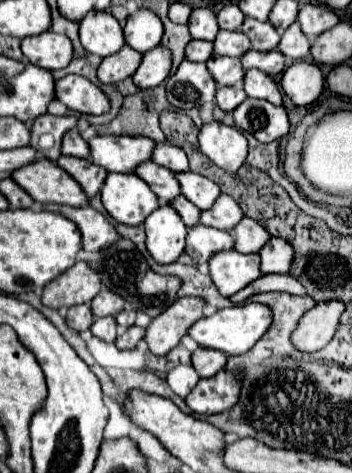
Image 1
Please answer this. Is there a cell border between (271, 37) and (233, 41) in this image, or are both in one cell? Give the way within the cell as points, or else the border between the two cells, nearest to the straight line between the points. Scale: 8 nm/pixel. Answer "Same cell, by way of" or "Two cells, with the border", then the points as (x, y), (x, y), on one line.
Two cells, with the border (239, 31), (242, 32), (242, 34), (245, 34), (250, 39), (251, 49)

